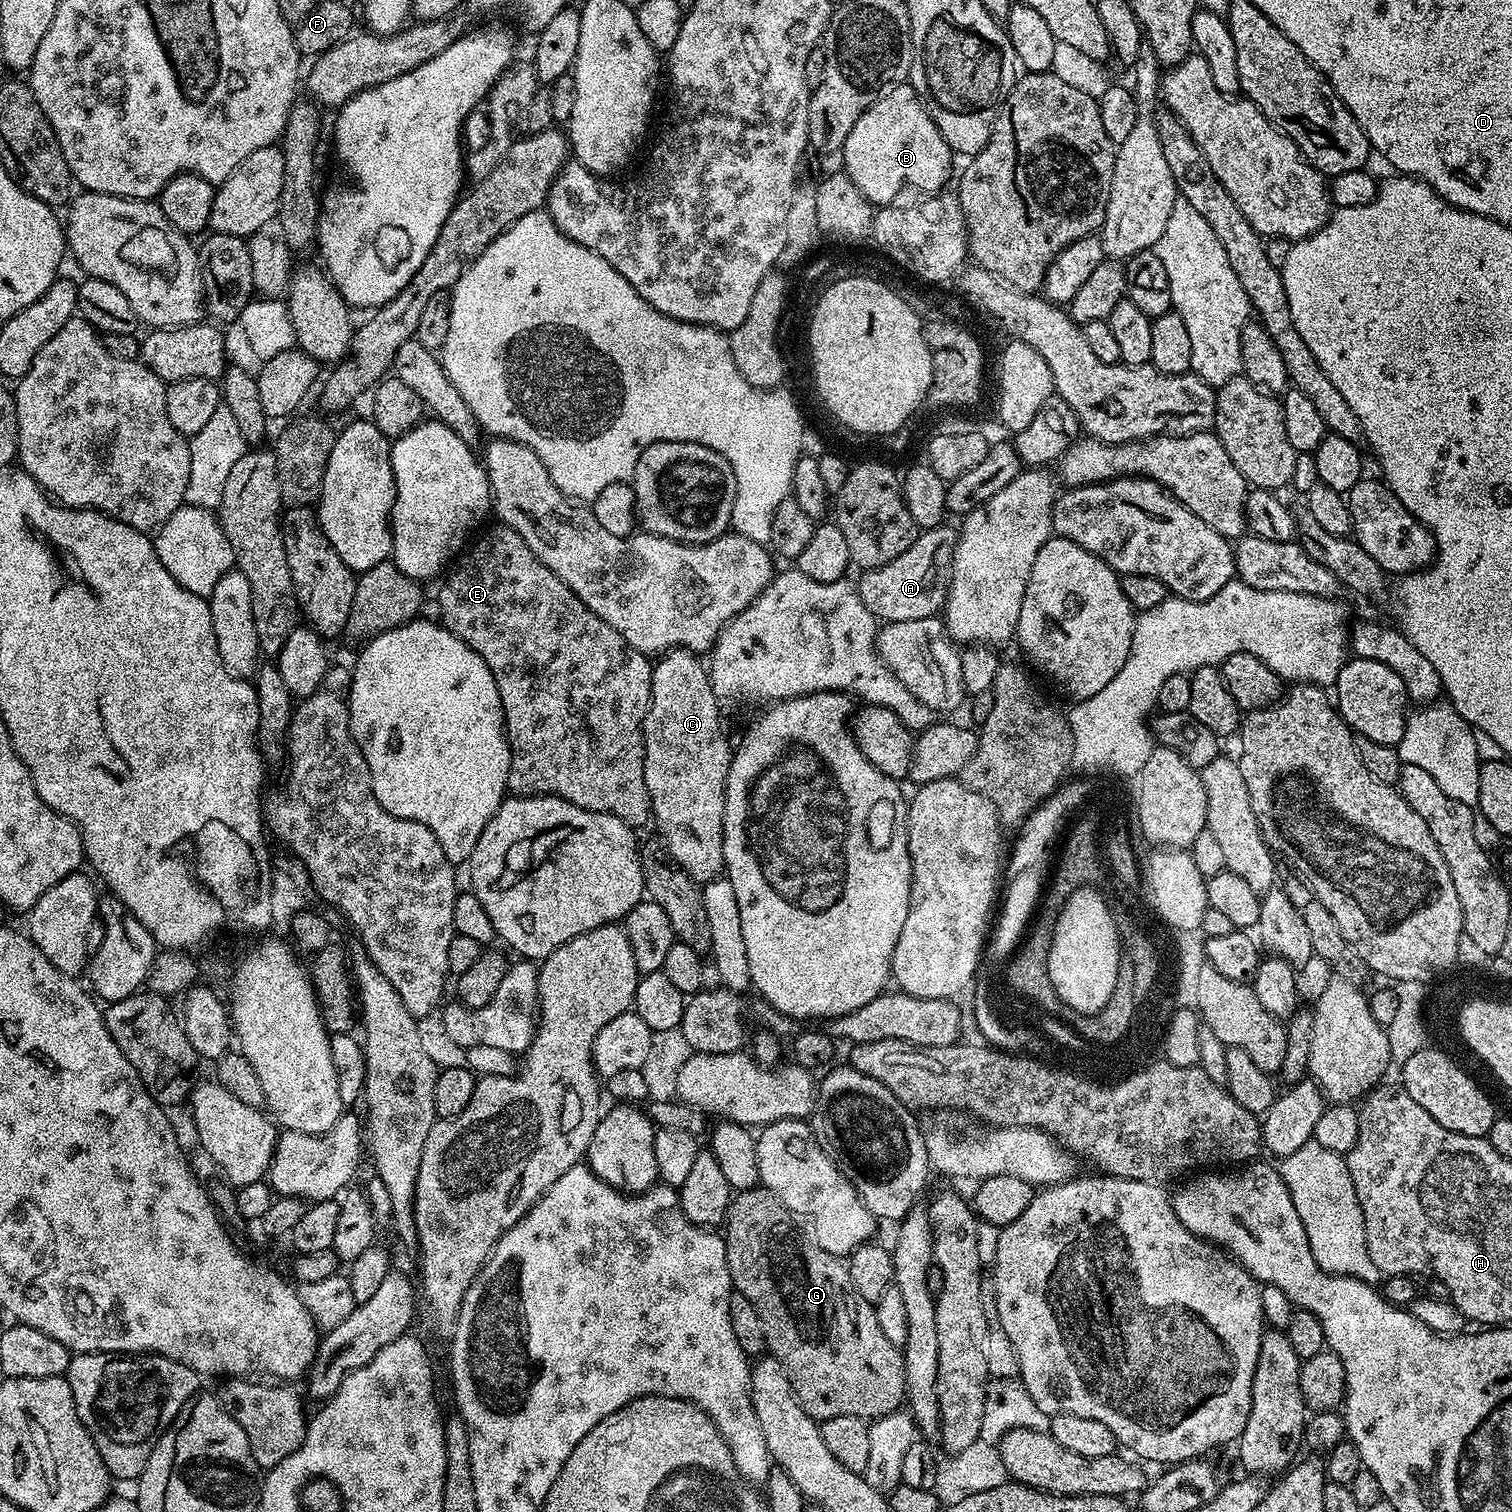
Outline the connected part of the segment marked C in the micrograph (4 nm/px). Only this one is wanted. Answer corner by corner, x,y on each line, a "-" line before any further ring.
671,648
652,665
650,706
644,719
644,777
652,801
651,819
656,820
659,839
673,860
692,880
707,882
724,872
724,791
734,751
720,725
721,701
711,686
709,669
695,652

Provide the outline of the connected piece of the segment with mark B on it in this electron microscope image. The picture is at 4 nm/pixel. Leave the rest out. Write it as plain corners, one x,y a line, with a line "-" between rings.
908,82
889,87
854,122
854,130
846,134
843,156
842,171
873,206
891,205
903,184
913,184
924,194
939,193
952,172
954,159
951,146

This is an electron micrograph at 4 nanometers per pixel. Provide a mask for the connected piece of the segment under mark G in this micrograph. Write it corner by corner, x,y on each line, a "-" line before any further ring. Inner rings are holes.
763,1186
736,1192
728,1206
724,1245
732,1287
758,1310
767,1351
782,1362
798,1402
817,1422
842,1414
875,1418
901,1411
906,1390
901,1345
890,1342
890,1338
882,1334
875,1307
858,1295
854,1282
850,1282
847,1263
819,1248
806,1235
805,1229
796,1224
799,1224
797,1217

